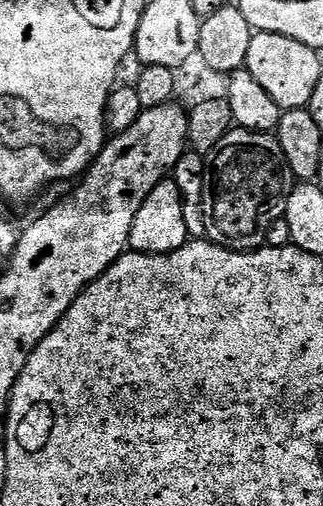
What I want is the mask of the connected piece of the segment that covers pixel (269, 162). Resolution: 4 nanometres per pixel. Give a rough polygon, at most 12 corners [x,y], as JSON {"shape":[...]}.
{"shape":[[232,130],[208,153],[205,235],[234,252],[286,215],[277,135]]}

